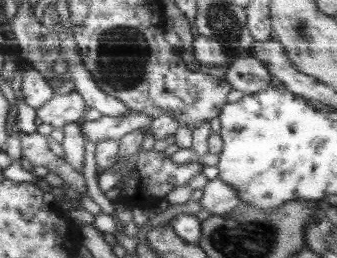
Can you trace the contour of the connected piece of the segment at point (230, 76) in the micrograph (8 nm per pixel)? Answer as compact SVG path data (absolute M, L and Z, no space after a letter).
M239 57L228 64L223 81L227 81L231 88L241 90L245 94L261 92L271 85L272 74L267 65L257 57Z

